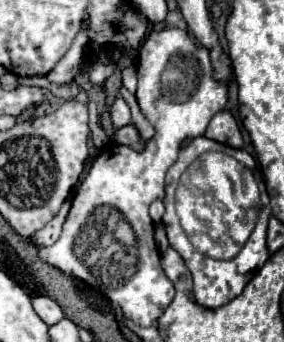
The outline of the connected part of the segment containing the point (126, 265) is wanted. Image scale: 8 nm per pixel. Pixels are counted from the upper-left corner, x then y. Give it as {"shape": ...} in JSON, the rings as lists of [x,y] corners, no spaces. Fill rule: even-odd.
{"shape":[[[164,28],[160,32],[150,32],[148,40],[140,48],[136,72],[138,72],[136,100],[144,116],[149,121],[153,121],[152,140],[146,142],[146,148],[142,152],[128,150],[128,146],[118,146],[118,144],[102,150],[102,154],[92,162],[86,178],[82,180],[76,196],[70,202],[70,212],[62,226],[62,236],[52,246],[40,248],[38,256],[42,262],[58,268],[68,278],[78,278],[88,286],[100,288],[112,302],[116,302],[122,308],[126,318],[134,320],[140,326],[152,326],[160,318],[160,314],[170,306],[174,298],[174,286],[160,266],[160,254],[154,242],[154,224],[152,218],[148,216],[148,206],[150,202],[164,198],[164,176],[168,168],[176,162],[180,144],[190,136],[202,136],[206,132],[210,118],[216,112],[224,110],[228,102],[228,84],[218,82],[214,78],[210,50],[204,46],[200,48],[192,38],[192,34],[180,28]],[[176,56],[180,56],[180,68],[186,68],[186,76],[180,70],[180,78],[174,80],[170,94],[166,94],[162,88],[162,74]],[[188,76],[196,78],[194,84],[190,82]]]}

